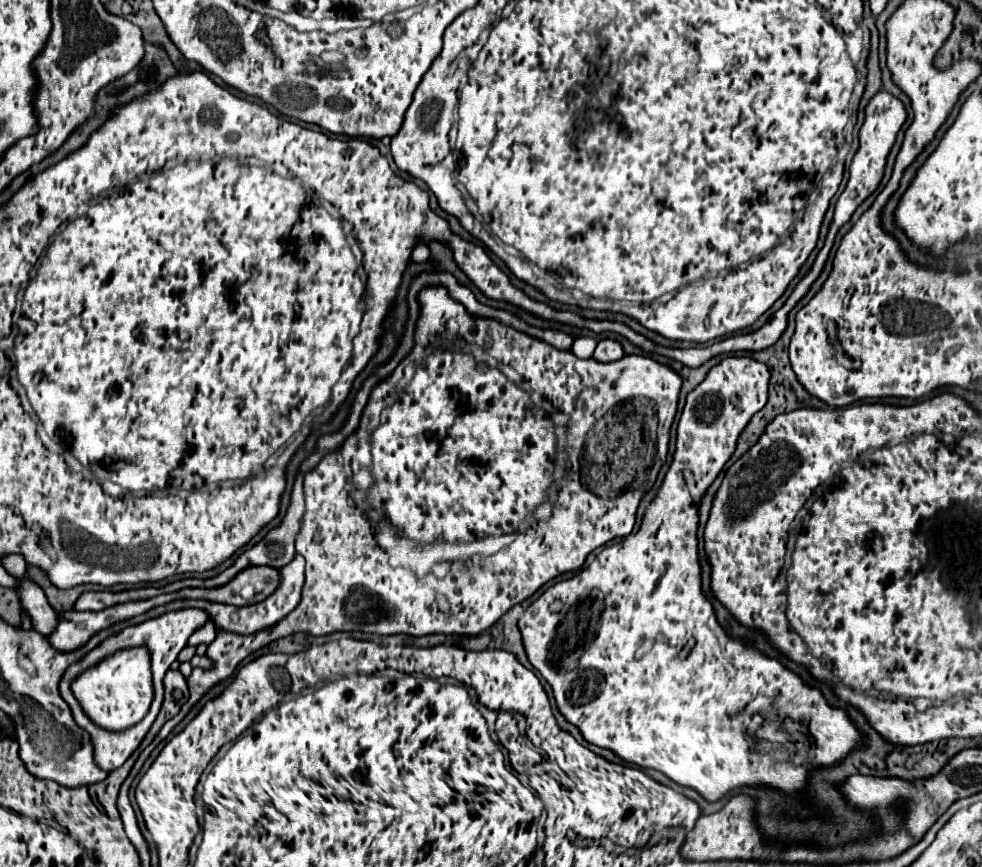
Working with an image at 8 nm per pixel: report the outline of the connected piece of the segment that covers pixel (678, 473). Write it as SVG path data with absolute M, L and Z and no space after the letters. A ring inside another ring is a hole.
M728 356L716 364L686 396L686 406L678 422L674 462L660 486L656 500L648 506L640 530L626 536L622 544L604 548L594 562L574 578L560 580L550 586L536 602L526 608L518 622L530 664L552 686L558 710L568 722L580 728L588 742L600 748L610 748L626 762L632 762L640 768L656 768L674 782L694 788L710 802L742 784L766 784L792 794L800 790L806 780L806 768L794 764L808 766L812 765L812 760L818 760L818 764L832 766L860 744L860 732L854 722L844 710L830 708L820 690L808 688L778 660L756 652L740 640L728 638L714 616L712 604L700 590L696 544L698 502L726 460L732 456L742 428L758 410L764 408L768 400L768 382L768 366L754 358ZM592 590L604 594L606 610L602 614L602 626L590 648L580 658L578 668L564 674L562 670L550 666L548 650L556 628L564 620L564 608L574 604L574 598L584 598L584 594L590 594Z

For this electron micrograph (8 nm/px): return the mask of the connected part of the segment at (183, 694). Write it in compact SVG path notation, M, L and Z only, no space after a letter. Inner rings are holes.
M168 670L164 676L164 700L161 710L140 746L128 758L132 758L132 767L141 752L153 741L168 718L180 712L182 706L190 696L188 682L180 670Z

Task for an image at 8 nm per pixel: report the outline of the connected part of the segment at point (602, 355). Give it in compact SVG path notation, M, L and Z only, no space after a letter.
M612 338L600 340L596 350L594 350L594 358L600 362L614 362L614 360L620 360L622 356L624 356L622 344L618 340L612 340Z

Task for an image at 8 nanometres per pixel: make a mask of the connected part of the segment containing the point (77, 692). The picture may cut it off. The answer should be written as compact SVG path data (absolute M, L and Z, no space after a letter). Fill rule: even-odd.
M124 648L76 676L72 680L72 694L94 724L100 724L100 728L108 728L108 732L122 732L124 728L132 728L134 724L138 724L148 714L152 702L150 668L152 660L146 648Z

